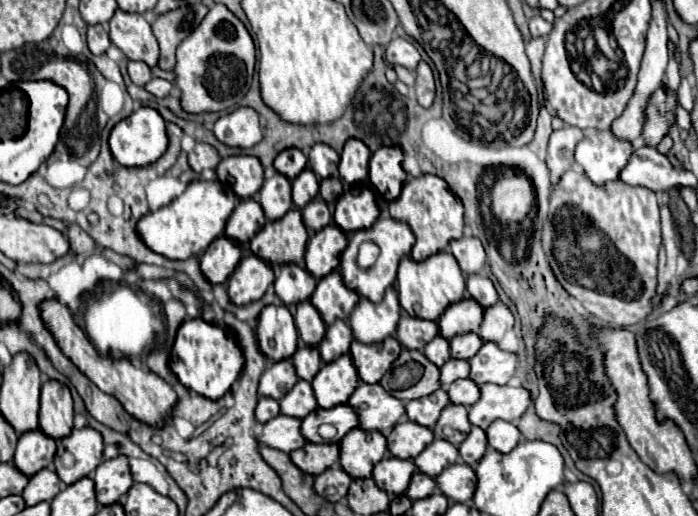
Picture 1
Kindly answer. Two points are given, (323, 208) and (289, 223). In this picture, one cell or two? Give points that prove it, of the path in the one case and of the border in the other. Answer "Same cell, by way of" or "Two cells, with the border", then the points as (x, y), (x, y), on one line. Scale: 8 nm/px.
Two cells, with the border (301, 209), (304, 224), (306, 225), (307, 231), (309, 231), (310, 234)

